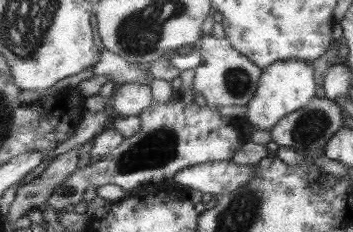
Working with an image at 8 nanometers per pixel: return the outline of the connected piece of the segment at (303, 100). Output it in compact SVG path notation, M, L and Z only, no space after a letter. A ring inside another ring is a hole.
M285 59L273 61L269 67L263 69L257 81L254 98L239 111L243 124L247 128L270 131L272 126L285 115L305 107L315 94L315 80L313 80L311 64L301 59Z

